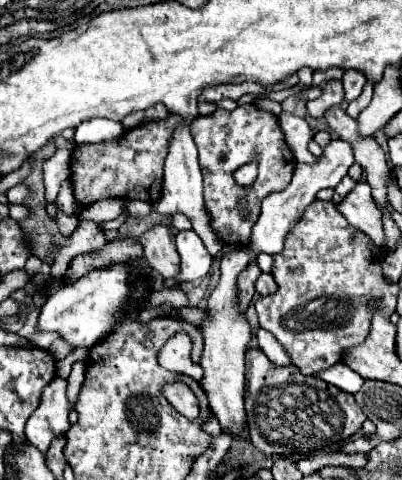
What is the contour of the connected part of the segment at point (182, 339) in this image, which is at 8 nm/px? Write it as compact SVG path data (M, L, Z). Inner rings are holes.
M175 334L159 352L159 364L167 370L187 374L195 380L203 378L203 370L199 364L191 360L191 340L187 334Z

